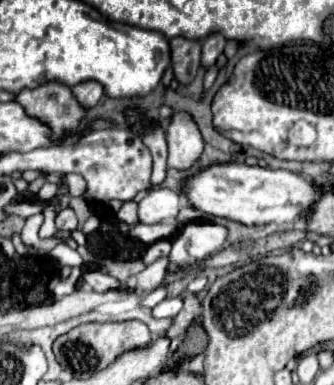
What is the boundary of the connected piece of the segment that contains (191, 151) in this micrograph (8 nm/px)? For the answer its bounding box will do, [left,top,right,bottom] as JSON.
[166,112,204,170]

